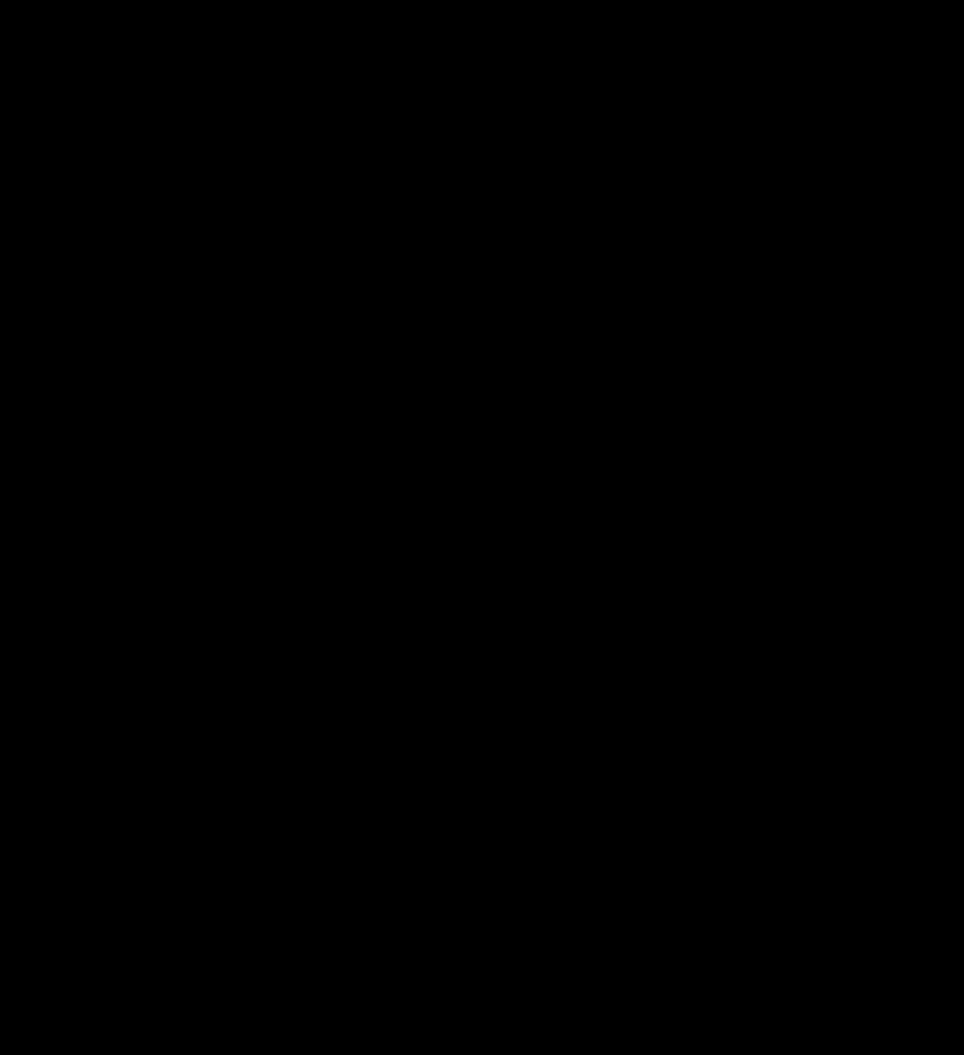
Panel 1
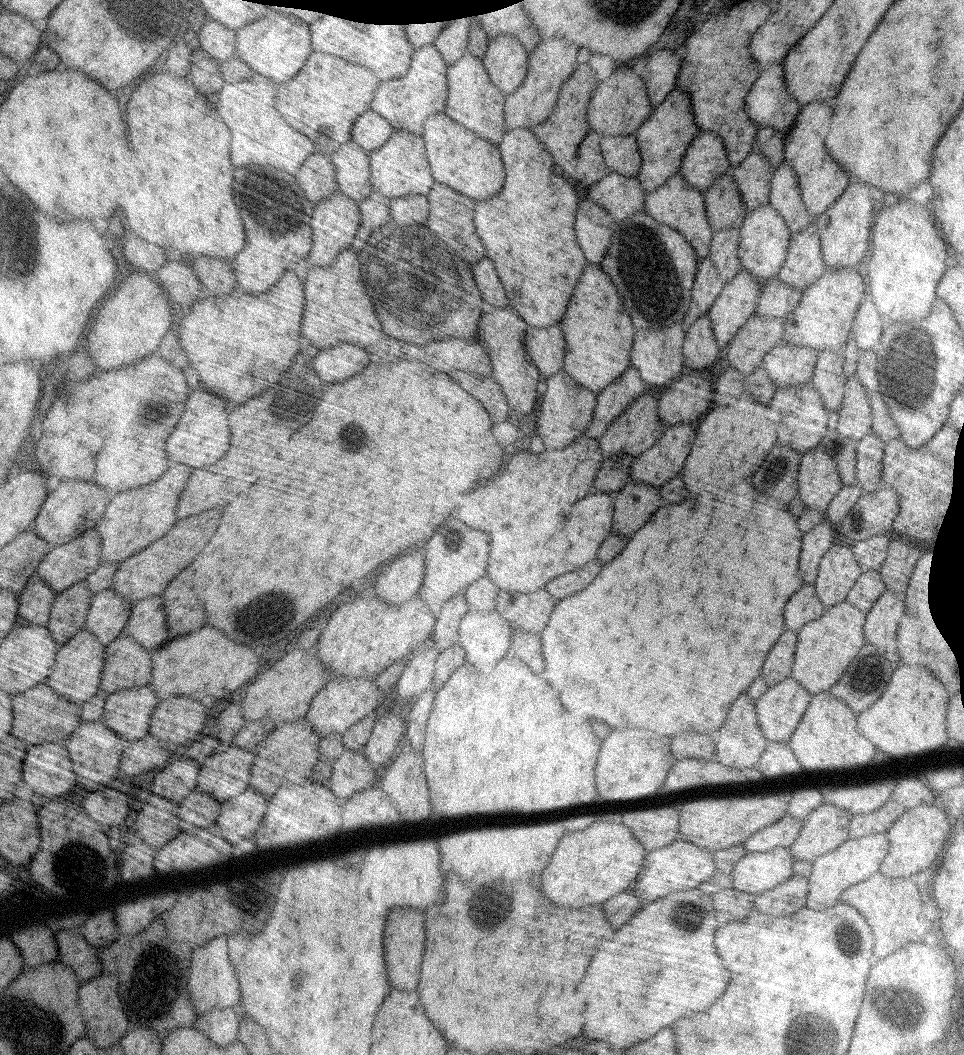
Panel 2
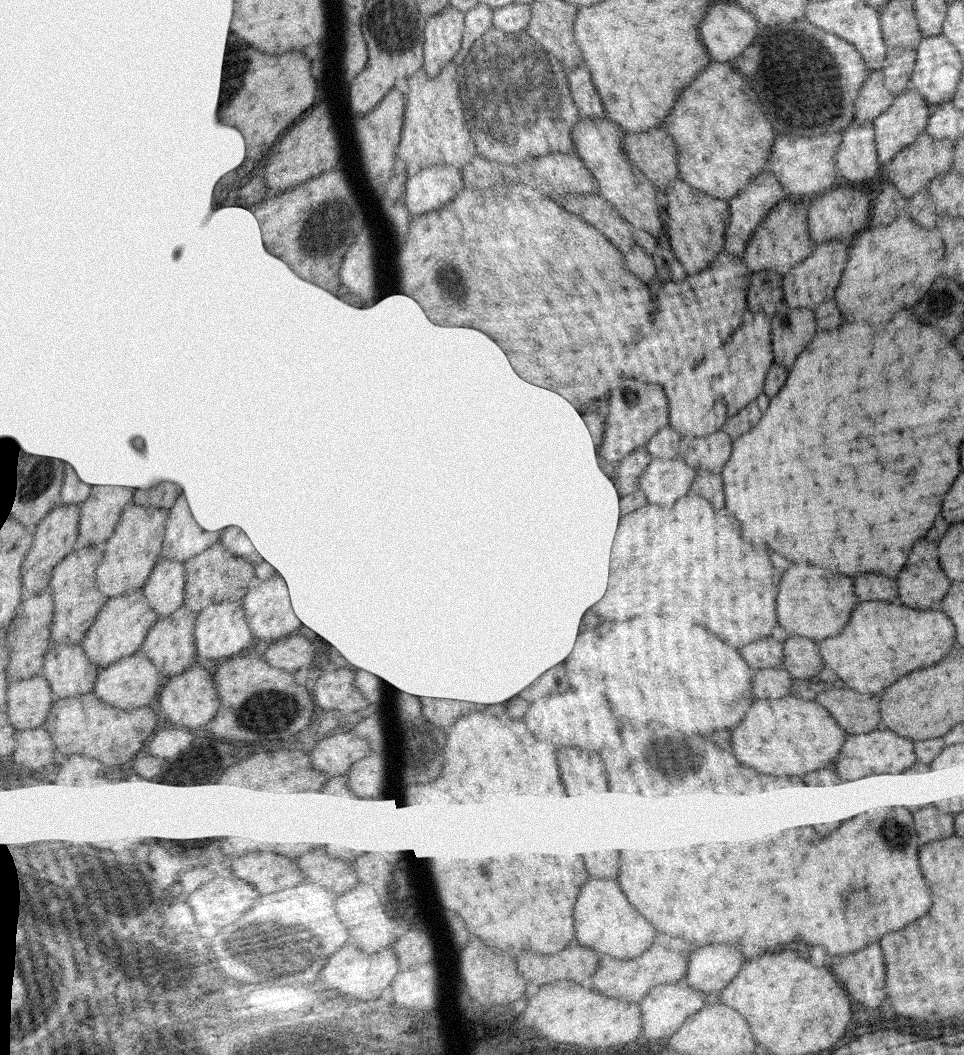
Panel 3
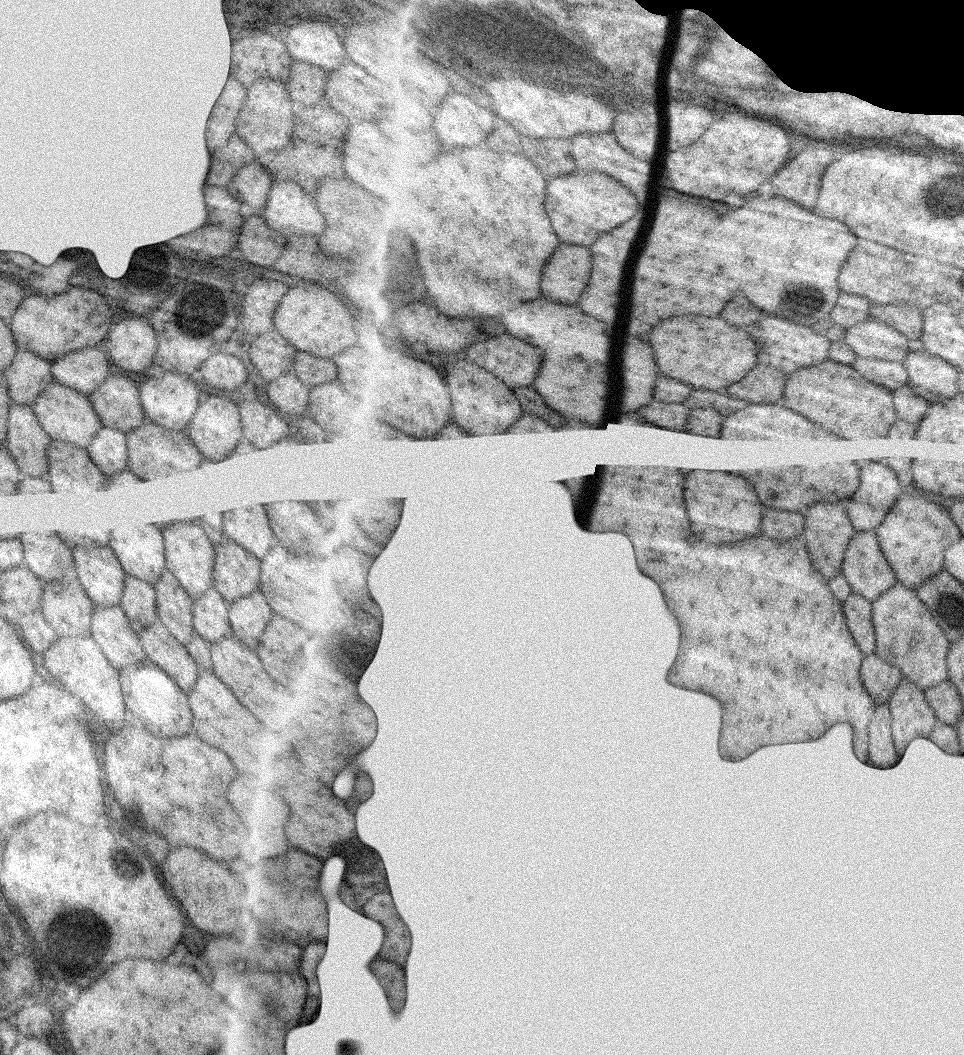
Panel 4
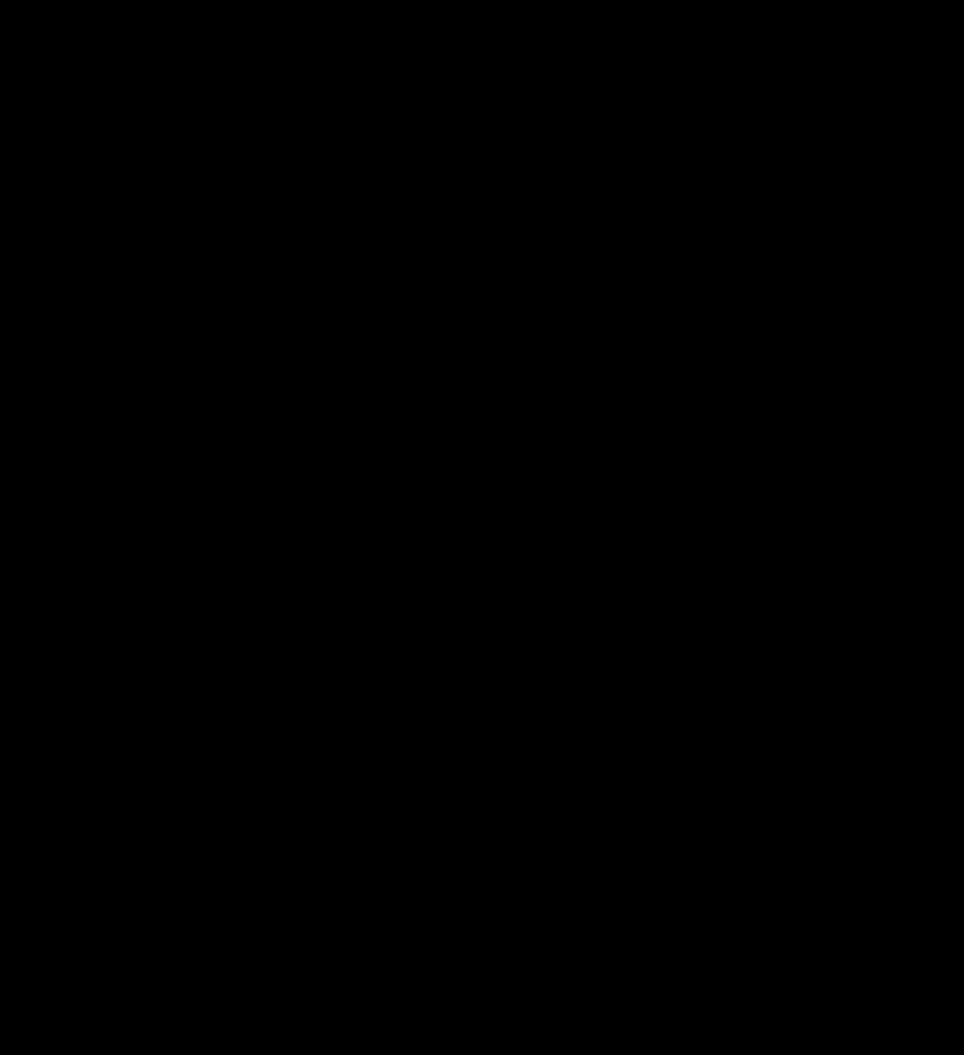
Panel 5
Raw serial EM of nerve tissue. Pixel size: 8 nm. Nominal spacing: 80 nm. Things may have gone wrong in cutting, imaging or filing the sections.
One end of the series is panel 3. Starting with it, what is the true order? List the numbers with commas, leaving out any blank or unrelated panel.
3, 2, 4

